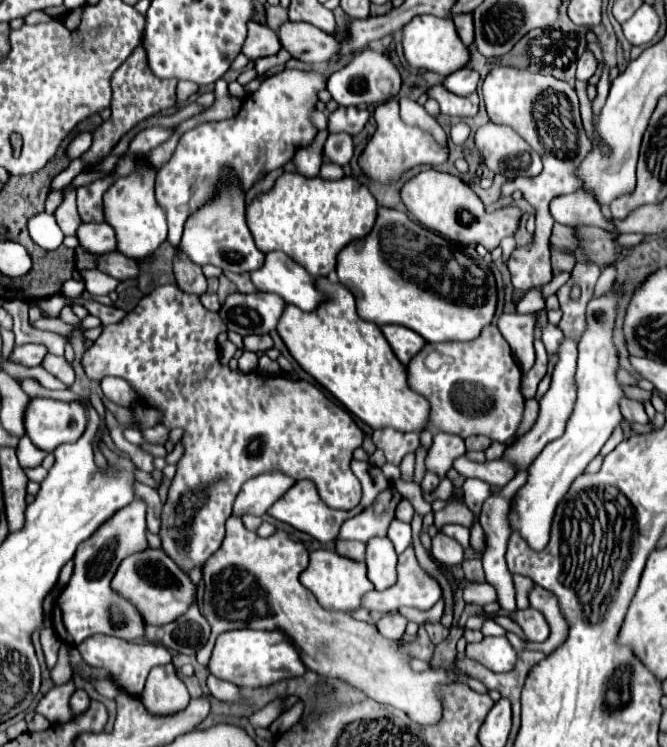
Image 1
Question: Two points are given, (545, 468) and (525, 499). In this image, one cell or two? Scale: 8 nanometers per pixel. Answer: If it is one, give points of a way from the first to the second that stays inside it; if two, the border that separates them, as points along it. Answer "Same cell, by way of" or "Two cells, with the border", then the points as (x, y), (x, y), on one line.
Same cell, by way of (539, 484)

